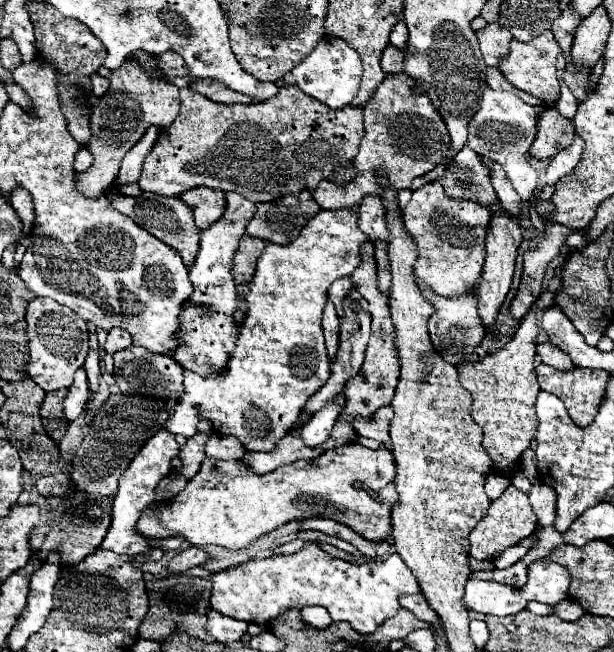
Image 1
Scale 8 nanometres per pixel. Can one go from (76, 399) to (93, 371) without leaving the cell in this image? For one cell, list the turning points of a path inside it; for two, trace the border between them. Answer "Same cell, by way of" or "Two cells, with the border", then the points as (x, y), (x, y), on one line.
Two cells, with the border (83, 368), (86, 370), (89, 383), (88, 387), (90, 388), (89, 399), (87, 405), (85, 406), (84, 413)

